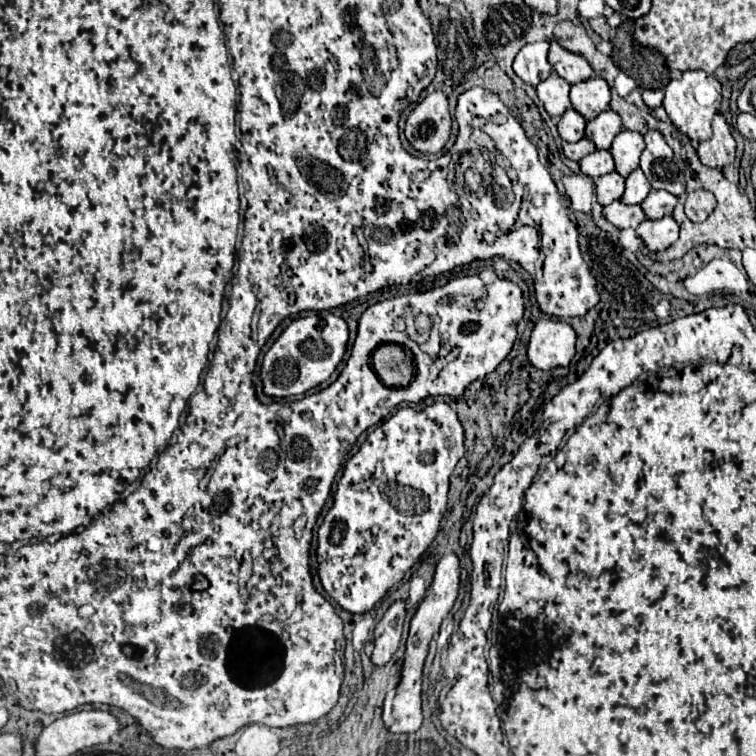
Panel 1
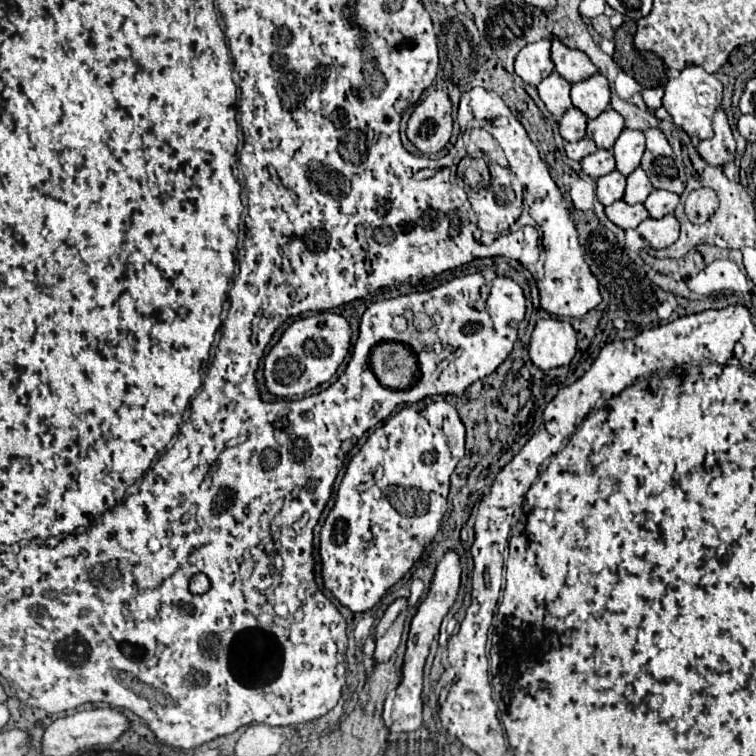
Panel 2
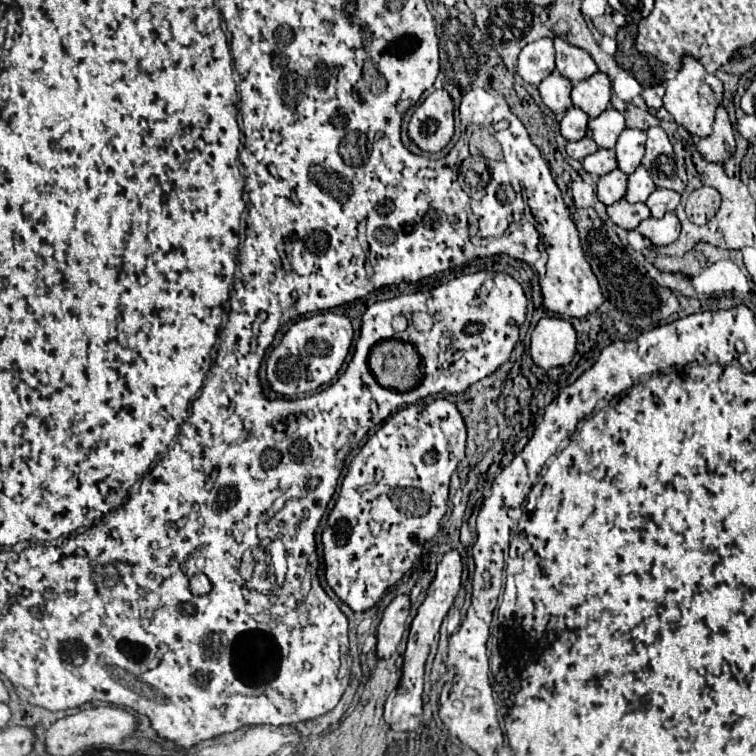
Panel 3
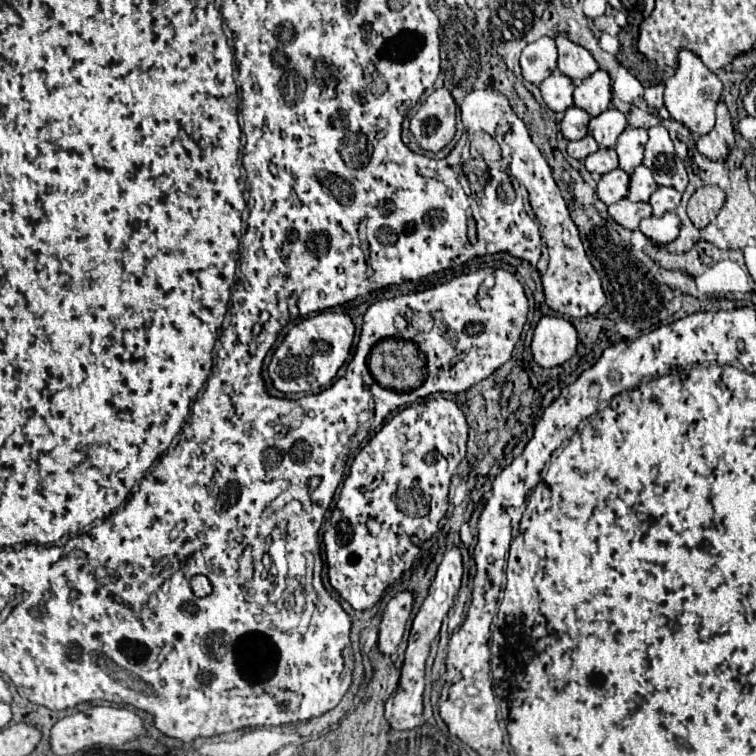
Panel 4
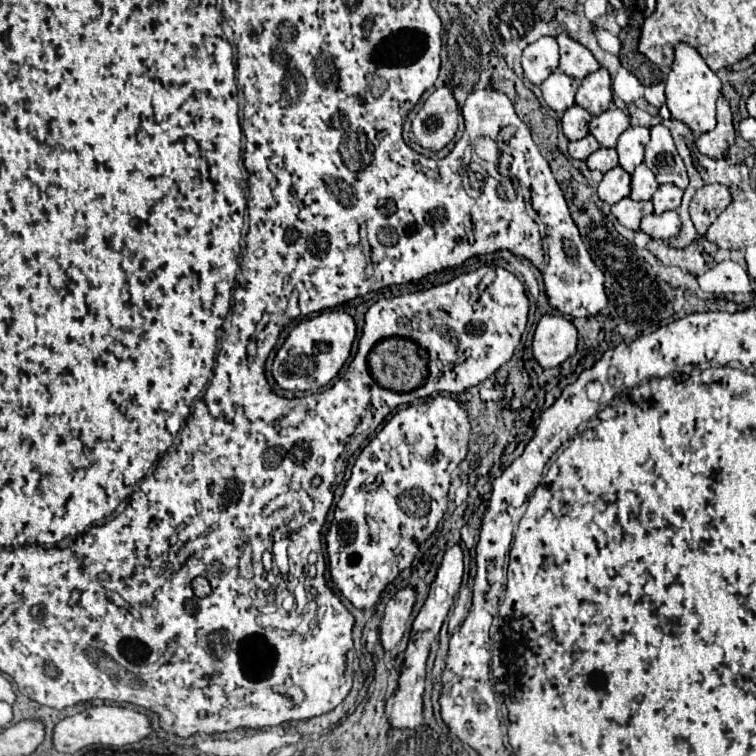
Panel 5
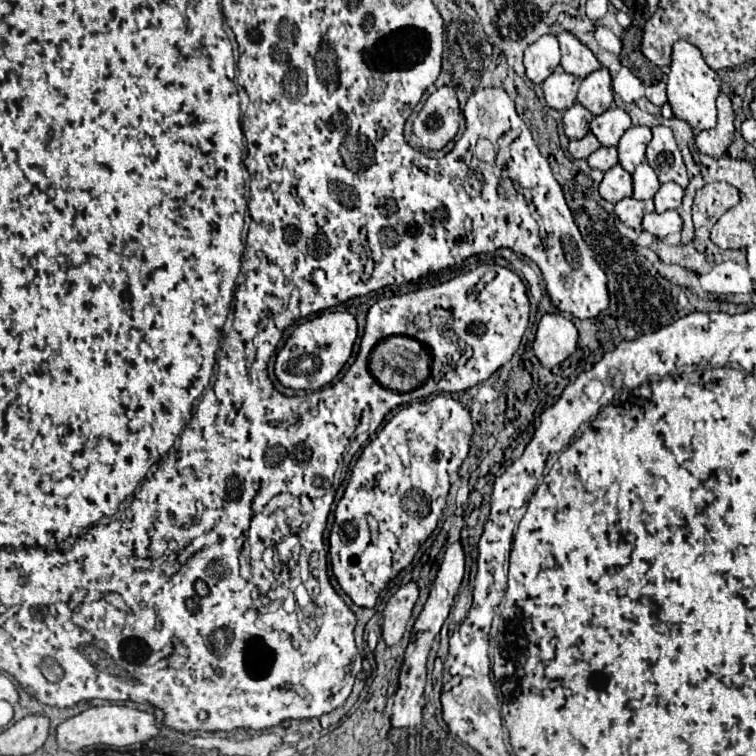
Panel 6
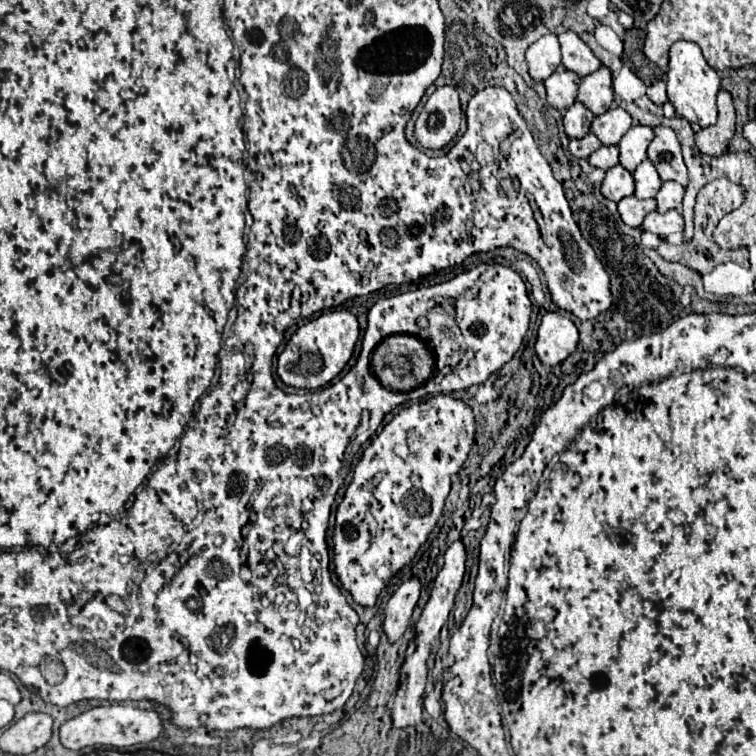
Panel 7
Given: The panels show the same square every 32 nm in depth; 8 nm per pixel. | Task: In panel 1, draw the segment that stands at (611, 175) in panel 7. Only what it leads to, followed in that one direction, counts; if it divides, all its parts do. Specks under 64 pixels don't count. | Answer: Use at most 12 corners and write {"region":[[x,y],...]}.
{"region":[[618,172],[596,178],[600,206],[620,200],[624,178]]}

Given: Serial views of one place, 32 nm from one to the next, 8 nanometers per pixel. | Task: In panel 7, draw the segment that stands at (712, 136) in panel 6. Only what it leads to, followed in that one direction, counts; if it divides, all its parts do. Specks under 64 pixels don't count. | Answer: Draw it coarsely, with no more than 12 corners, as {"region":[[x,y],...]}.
{"region":[[718,94],[718,122],[696,134],[702,154],[722,156],[734,136],[732,96]]}

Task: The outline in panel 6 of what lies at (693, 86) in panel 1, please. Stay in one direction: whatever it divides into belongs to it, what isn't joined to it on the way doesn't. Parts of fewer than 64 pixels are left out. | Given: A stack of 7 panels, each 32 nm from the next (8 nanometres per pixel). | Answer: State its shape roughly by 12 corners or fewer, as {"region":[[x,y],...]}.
{"region":[[674,44],[666,94],[696,134],[716,126],[720,78]]}

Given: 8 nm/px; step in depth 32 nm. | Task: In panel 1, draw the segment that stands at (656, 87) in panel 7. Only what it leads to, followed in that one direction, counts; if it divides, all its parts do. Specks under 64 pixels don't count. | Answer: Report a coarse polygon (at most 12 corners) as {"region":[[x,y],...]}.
{"region":[[644,90],[642,100],[650,110],[662,106],[662,90]]}

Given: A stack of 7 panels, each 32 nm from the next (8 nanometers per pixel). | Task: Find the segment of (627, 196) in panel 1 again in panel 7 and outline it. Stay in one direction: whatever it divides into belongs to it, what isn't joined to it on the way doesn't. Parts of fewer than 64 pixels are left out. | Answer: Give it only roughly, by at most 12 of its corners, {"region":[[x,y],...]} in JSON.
{"region":[[650,160],[636,168],[636,198],[654,198],[662,186]]}

